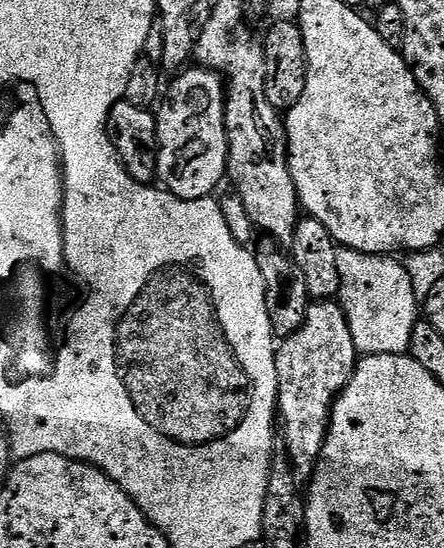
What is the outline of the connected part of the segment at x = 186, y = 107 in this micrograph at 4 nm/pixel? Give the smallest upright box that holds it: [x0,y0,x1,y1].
[155,67,227,200]

